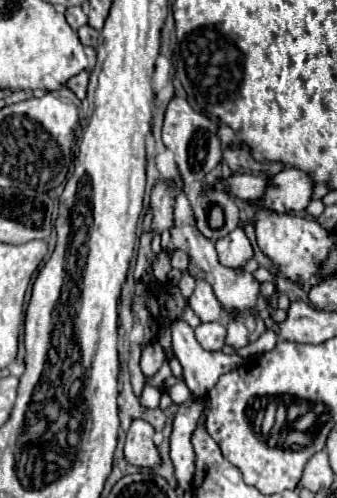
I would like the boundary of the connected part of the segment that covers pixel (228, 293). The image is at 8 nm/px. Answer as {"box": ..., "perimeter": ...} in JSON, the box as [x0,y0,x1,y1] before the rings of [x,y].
{"box":[171,193,261,315],"perimeter":[[[183,193],[177,195],[177,201],[175,201],[175,225],[171,227],[171,241],[173,241],[173,245],[177,249],[189,253],[189,273],[195,275],[195,277],[203,277],[203,279],[207,279],[213,285],[213,291],[215,291],[215,295],[217,295],[217,299],[219,299],[219,303],[223,305],[225,311],[229,311],[231,315],[235,315],[235,313],[253,309],[257,305],[257,297],[261,295],[261,291],[259,291],[261,283],[249,271],[229,269],[229,267],[223,267],[219,263],[217,253],[213,249],[213,243],[209,239],[205,239],[197,231],[195,221],[193,221],[191,203],[189,203],[189,199]]]}

